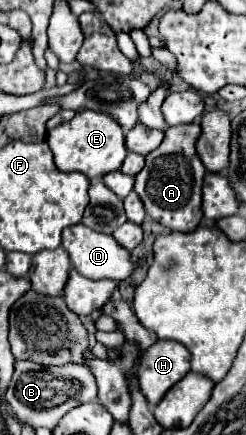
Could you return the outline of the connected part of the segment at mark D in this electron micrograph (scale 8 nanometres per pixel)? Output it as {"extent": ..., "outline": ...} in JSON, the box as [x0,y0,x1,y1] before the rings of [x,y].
{"extent":[61,224,133,282],"outline":[[[75,224],[75,226],[69,226],[63,230],[63,244],[61,244],[69,258],[71,258],[71,264],[73,268],[91,278],[91,280],[101,280],[101,278],[109,278],[109,280],[115,280],[115,282],[121,282],[125,278],[131,276],[133,272],[133,262],[131,262],[131,252],[125,250],[121,244],[117,244],[117,240],[113,236],[107,236],[107,234],[99,234],[99,232],[93,232],[91,228],[87,228],[85,224]]]}

